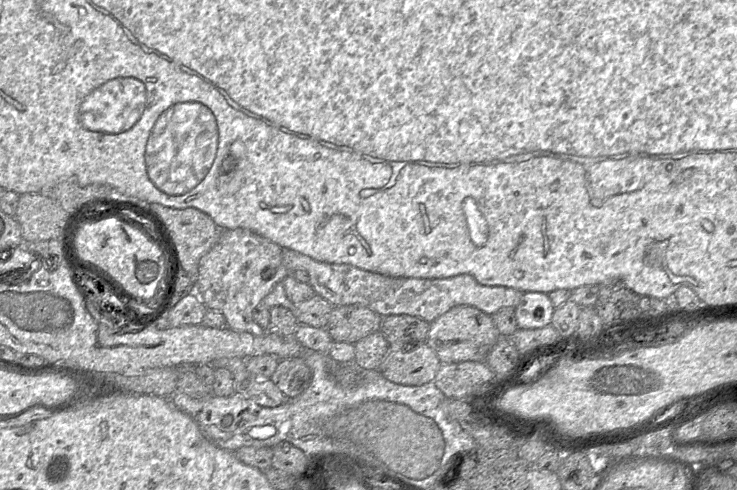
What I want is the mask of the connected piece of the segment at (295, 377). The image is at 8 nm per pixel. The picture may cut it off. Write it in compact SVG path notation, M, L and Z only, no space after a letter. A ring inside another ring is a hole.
M302 357L281 359L270 380L287 398L293 398L309 387L312 371Z

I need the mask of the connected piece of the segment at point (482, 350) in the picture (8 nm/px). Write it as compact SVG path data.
M458 305L452 307L430 323L425 342L435 350L443 364L485 361L487 354L501 337L491 315L473 306Z

